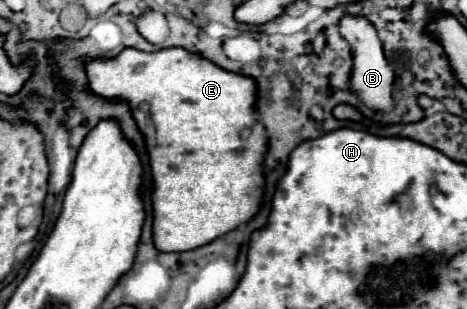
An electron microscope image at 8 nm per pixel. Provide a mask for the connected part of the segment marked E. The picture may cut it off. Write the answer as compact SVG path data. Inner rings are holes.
M123 49L115 59L93 59L87 63L87 75L89 75L89 89L101 97L109 97L109 99L125 99L129 101L133 118L135 119L141 134L150 121L157 129L157 145L148 146L146 148L151 155L151 173L153 173L153 241L155 247L159 251L193 251L197 247L203 247L211 241L215 241L217 237L237 229L239 225L247 223L249 219L253 219L263 203L263 195L265 195L265 177L263 177L263 157L267 153L267 133L263 123L257 117L257 83L253 77L241 75L241 73L231 73L225 71L221 67L217 67L213 61L201 57L201 55L193 55L185 49L161 49L155 53L143 53L139 49ZM141 104L147 104L148 112L140 108ZM243 131L249 131L247 137L243 137Z

